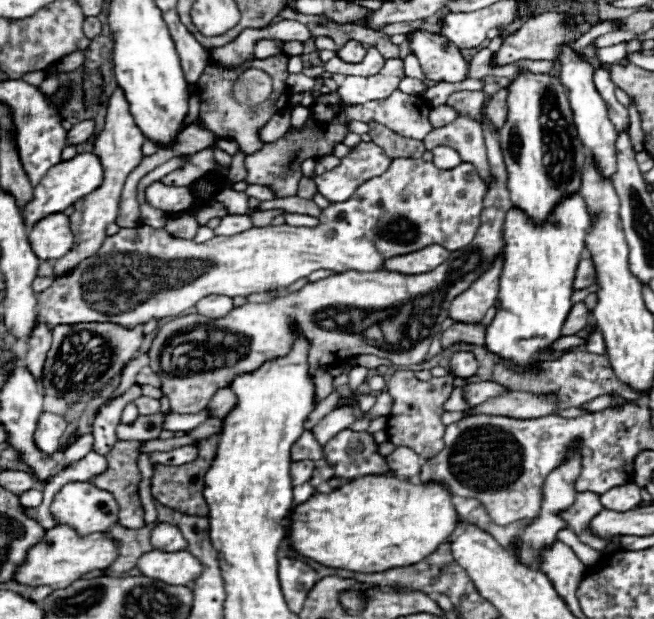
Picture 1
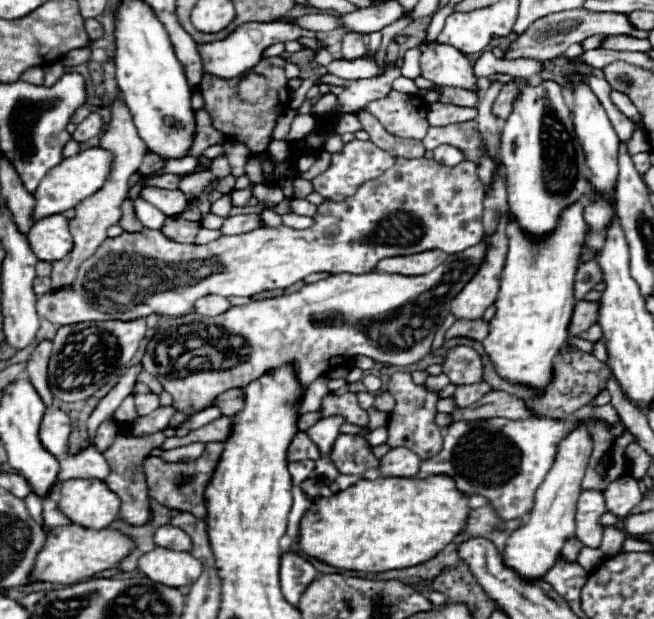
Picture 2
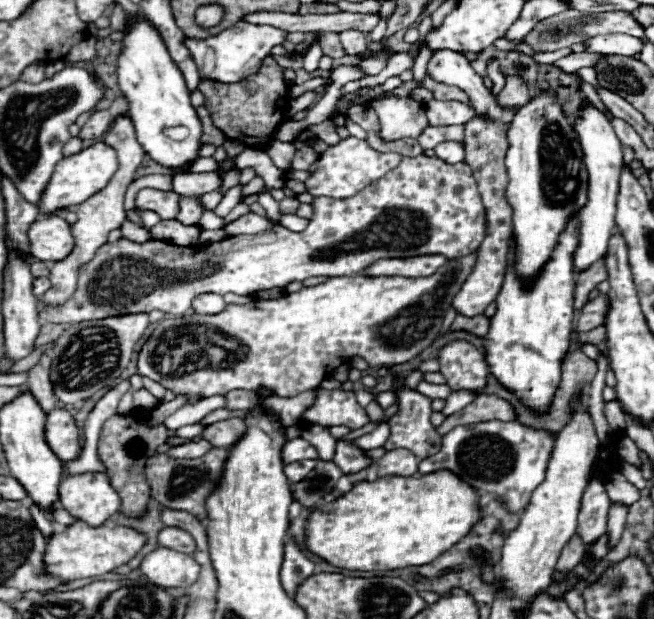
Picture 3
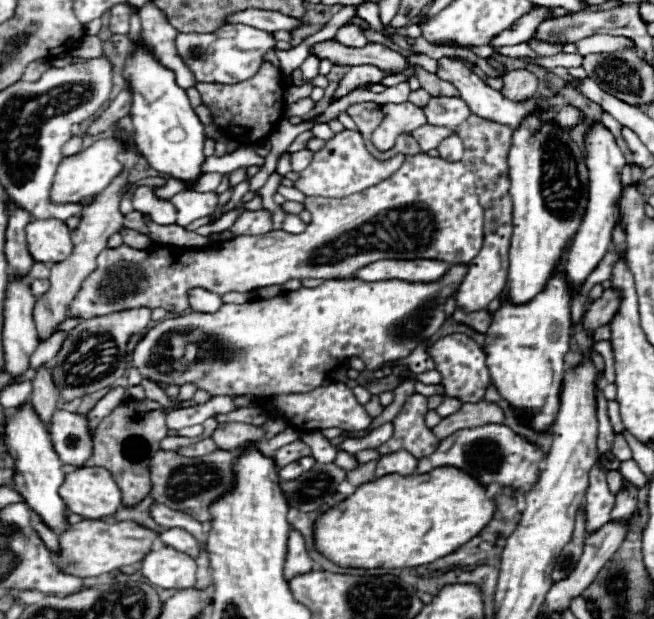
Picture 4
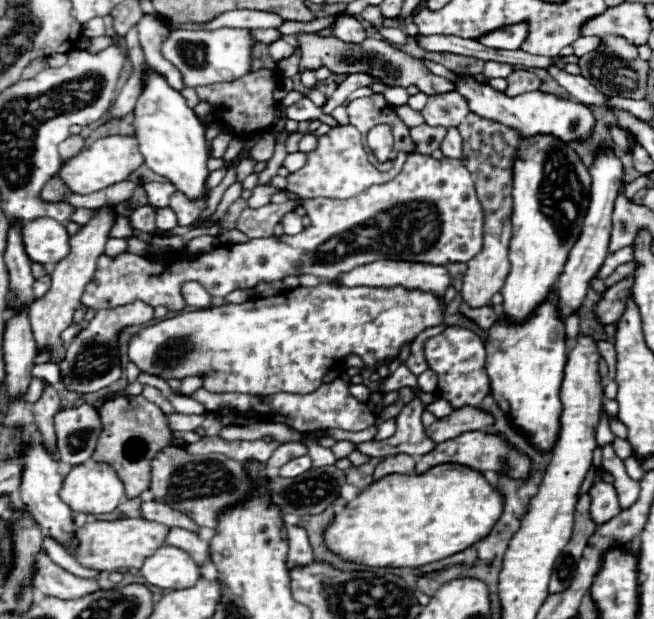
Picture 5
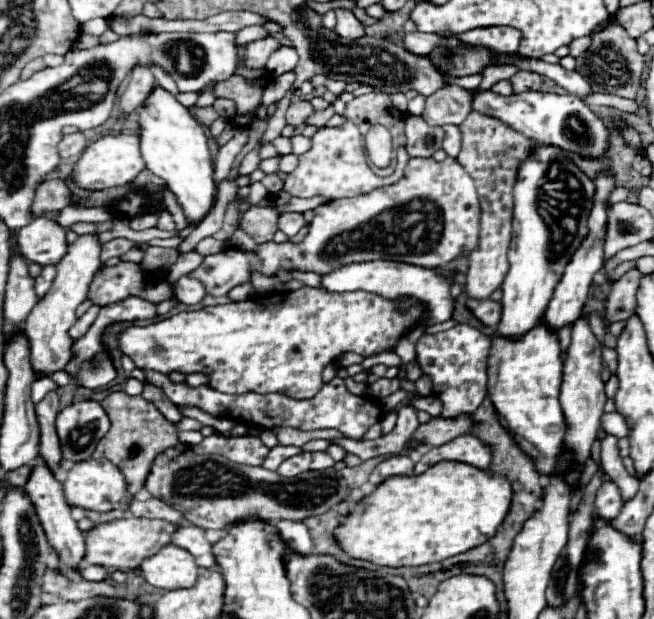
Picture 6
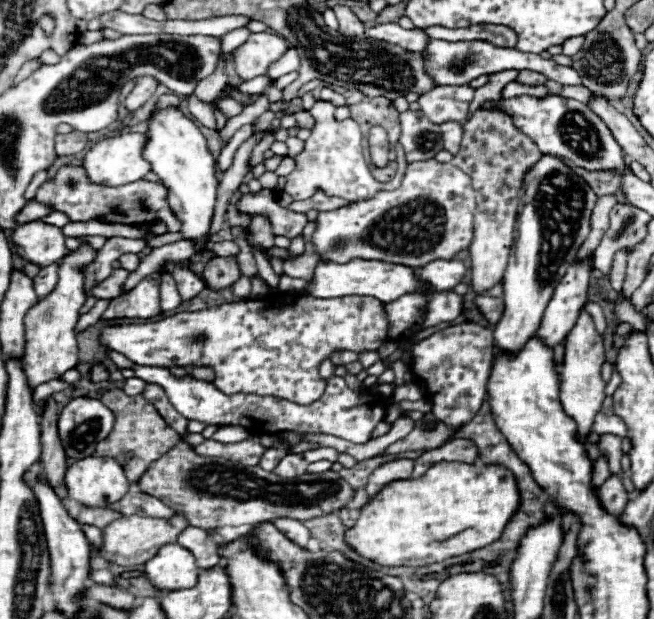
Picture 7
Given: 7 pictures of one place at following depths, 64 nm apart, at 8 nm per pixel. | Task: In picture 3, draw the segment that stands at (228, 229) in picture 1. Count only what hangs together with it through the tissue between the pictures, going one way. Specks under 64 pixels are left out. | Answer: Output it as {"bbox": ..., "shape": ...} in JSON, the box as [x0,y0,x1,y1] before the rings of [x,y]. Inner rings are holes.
{"bbox":[224,212,270,236],"shape":[[[248,212],[246,216],[240,216],[238,220],[230,222],[224,230],[228,236],[238,236],[238,234],[256,234],[256,232],[264,232],[270,228],[270,220],[266,216]]]}

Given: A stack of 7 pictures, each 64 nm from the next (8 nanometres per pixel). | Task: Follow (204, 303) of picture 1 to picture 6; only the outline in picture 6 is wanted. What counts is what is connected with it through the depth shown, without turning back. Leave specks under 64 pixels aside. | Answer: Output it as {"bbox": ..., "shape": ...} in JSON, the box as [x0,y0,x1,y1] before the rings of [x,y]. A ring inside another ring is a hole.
{"bbox":[176,276,206,304],"shape":[[[182,276],[178,280],[178,286],[176,286],[176,296],[182,304],[198,304],[202,298],[204,298],[206,290],[204,286],[200,284],[200,280],[194,280],[190,276]]]}

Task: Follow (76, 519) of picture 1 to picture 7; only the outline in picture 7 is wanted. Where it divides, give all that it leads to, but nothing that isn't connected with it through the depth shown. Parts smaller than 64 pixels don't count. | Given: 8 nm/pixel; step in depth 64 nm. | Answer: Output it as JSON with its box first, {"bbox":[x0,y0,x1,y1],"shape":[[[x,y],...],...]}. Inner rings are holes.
{"bbox":[66,456,130,508],"shape":[[[90,456],[68,468],[66,490],[70,498],[84,506],[110,508],[128,494],[130,482],[114,458]]]}

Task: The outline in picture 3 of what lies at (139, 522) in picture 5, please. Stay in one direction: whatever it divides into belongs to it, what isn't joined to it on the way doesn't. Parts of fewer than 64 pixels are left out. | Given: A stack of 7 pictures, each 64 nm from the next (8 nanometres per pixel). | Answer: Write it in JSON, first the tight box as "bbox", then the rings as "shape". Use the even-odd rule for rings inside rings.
{"bbox":[44,522,146,580],"shape":[[[74,522],[72,526],[56,532],[44,554],[44,562],[48,570],[54,576],[60,576],[62,580],[78,580],[78,578],[92,578],[92,576],[102,576],[112,570],[116,570],[122,564],[128,564],[146,544],[146,534],[128,528],[128,526],[114,526],[108,528],[106,524],[94,528],[86,526],[86,522]]]}

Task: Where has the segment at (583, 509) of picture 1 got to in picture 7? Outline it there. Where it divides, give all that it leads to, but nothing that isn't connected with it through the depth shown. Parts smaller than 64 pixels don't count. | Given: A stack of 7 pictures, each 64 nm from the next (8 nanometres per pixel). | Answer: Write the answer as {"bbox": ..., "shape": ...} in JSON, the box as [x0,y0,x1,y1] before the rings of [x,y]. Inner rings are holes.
{"bbox":[600,476,630,514],"shape":[[[610,476],[602,486],[600,486],[600,500],[602,506],[610,512],[610,514],[620,514],[622,508],[626,508],[630,496],[624,490],[624,484],[620,480],[620,476]]]}

